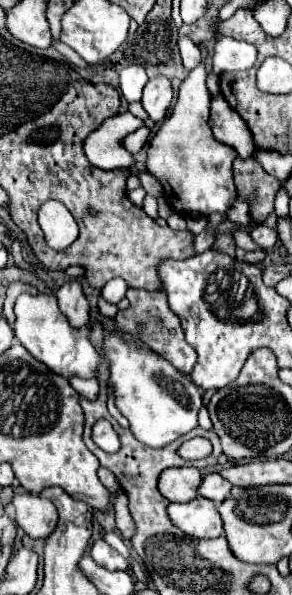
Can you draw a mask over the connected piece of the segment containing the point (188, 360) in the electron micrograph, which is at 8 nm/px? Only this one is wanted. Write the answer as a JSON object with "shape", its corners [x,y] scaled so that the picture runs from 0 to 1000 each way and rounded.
{"shape":[[[442,486],[435,503],[449,506],[449,513],[442,513],[442,519],[401,526],[394,553],[449,563],[455,570],[476,570],[524,593],[551,593],[551,600],[572,603],[592,617],[606,617],[620,627],[654,627],[668,610],[675,610],[675,593],[634,573],[620,539],[572,513],[572,492],[558,492],[558,489],[524,489],[517,492],[517,489],[490,489],[490,486]]]}

